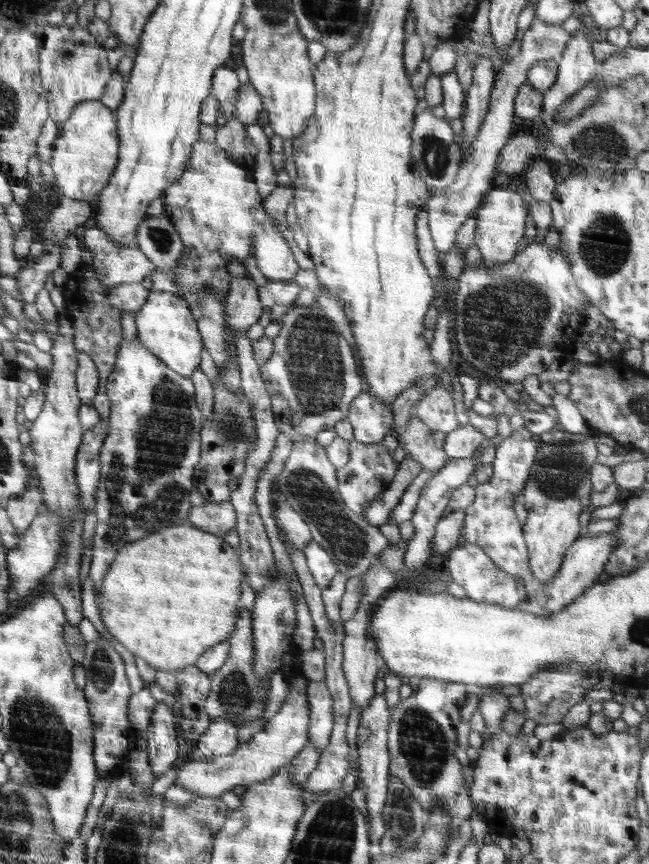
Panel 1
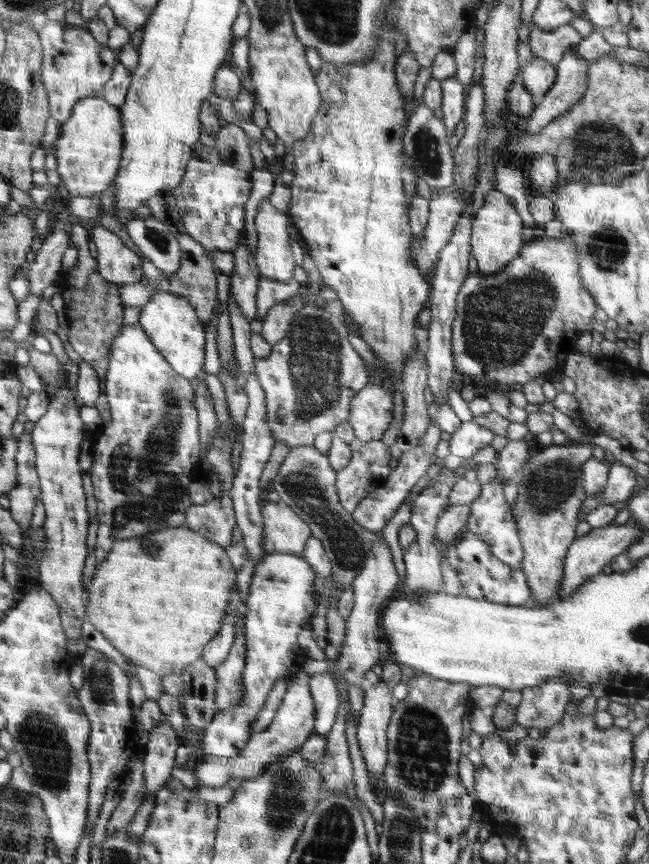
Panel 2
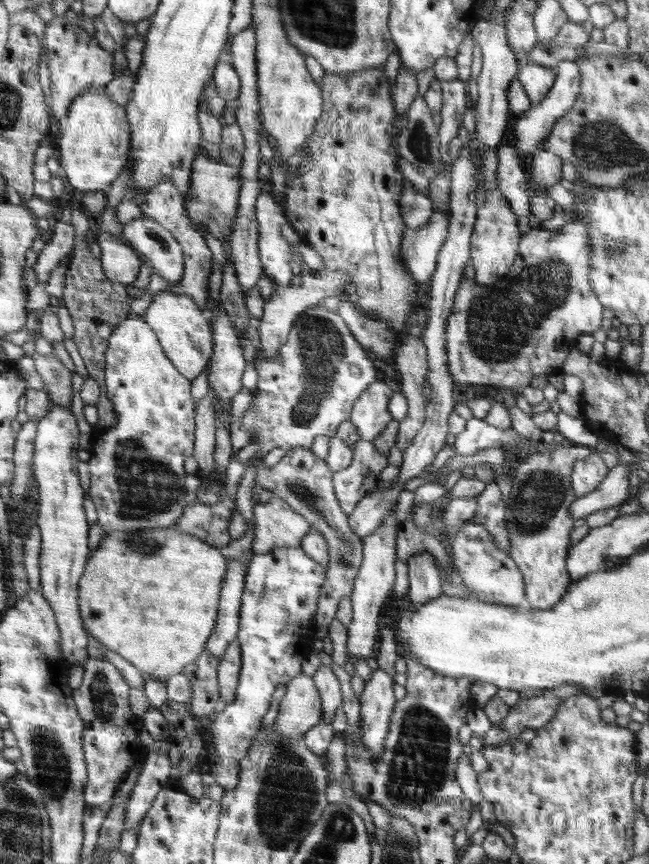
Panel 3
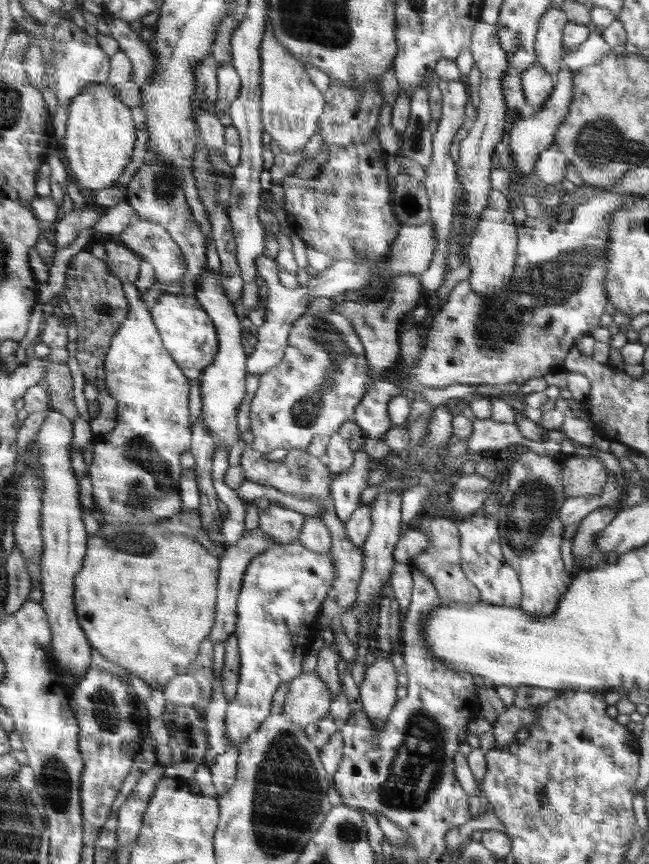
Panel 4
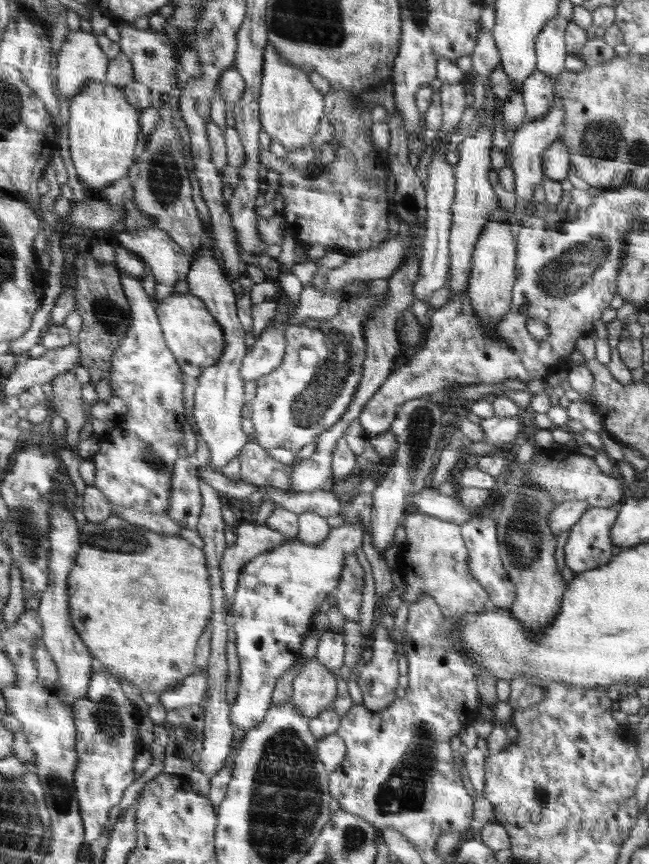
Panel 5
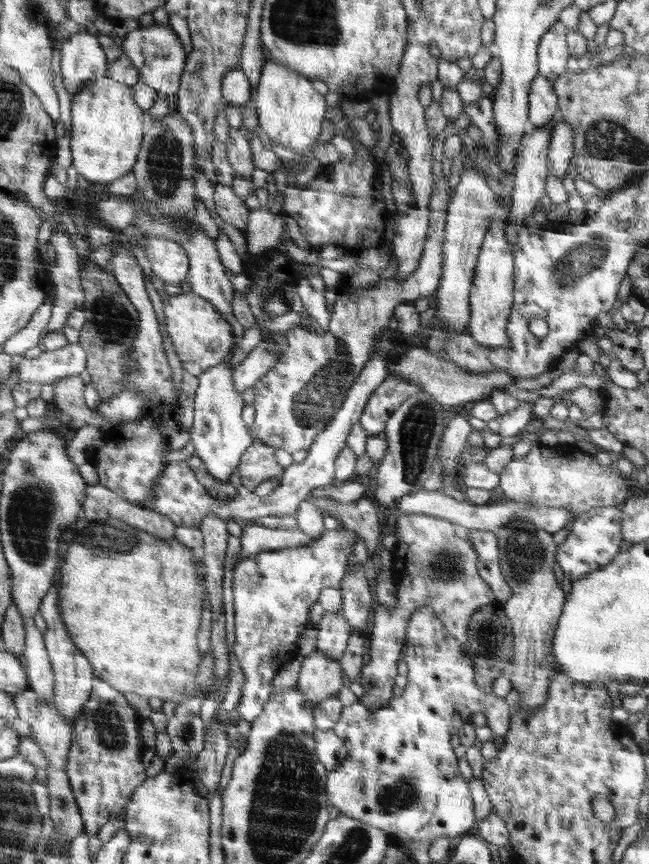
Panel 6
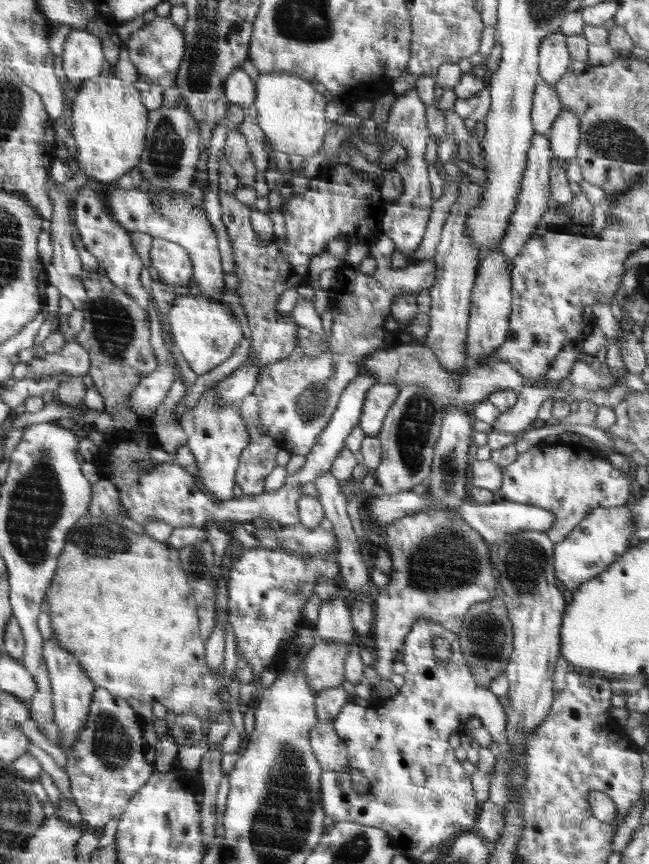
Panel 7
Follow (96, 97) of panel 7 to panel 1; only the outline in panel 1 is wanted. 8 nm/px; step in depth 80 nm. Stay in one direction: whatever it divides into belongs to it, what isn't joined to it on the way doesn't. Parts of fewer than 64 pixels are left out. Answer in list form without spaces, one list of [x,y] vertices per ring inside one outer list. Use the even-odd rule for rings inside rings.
[[[99,100],[82,102],[68,121],[59,124],[58,134],[53,142],[52,160],[49,162],[55,174],[53,186],[60,190],[64,197],[94,201],[113,176],[117,162],[120,160],[120,144],[117,117],[114,112]]]

